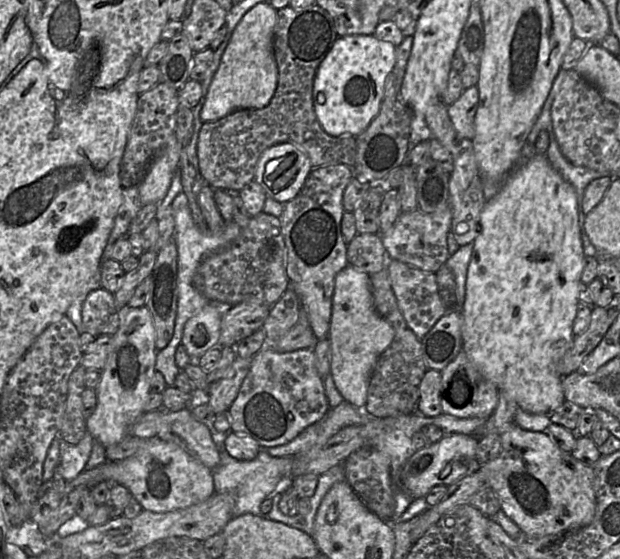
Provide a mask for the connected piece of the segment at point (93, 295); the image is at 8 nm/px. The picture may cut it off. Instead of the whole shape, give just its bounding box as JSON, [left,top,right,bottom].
[81,287,117,337]

